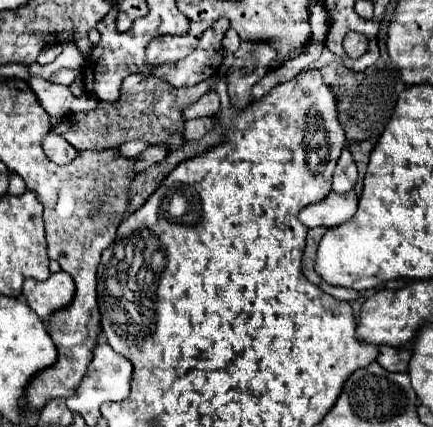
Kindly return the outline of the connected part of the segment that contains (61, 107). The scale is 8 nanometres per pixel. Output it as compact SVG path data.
M32 78L30 86L32 86L34 94L38 96L38 100L42 102L42 108L50 116L66 116L66 114L90 110L96 106L94 96L84 94L84 96L76 98L70 92L70 88L62 86L62 84L52 84L52 82L46 82L42 78Z

